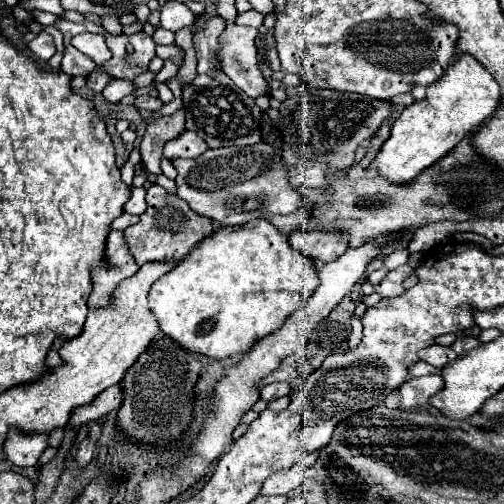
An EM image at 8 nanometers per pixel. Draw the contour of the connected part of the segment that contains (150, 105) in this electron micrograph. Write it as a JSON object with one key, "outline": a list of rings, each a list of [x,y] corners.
{"outline":[[[140,92],[140,94],[136,96],[134,106],[136,106],[138,110],[152,110],[152,112],[156,112],[156,110],[162,108],[162,100],[160,100],[160,98],[152,98],[148,92]]]}

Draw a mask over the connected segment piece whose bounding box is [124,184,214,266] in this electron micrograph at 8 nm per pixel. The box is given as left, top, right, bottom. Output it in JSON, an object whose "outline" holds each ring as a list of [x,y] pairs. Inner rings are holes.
{"outline":[[[158,184],[148,188],[146,204],[148,208],[140,216],[140,222],[124,230],[124,238],[130,246],[130,252],[140,266],[144,262],[154,262],[154,260],[172,260],[172,258],[182,260],[200,240],[206,238],[206,232],[214,230],[212,220],[192,214],[190,206],[184,200],[176,198],[174,194],[168,194]]]}

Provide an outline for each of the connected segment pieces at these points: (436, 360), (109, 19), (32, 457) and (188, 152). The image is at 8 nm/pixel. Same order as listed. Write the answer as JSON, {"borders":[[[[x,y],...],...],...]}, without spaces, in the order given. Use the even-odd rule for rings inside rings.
{"borders":[[[[432,344],[432,346],[424,348],[424,350],[420,350],[420,354],[418,354],[420,360],[424,360],[424,362],[428,362],[430,366],[436,366],[436,368],[444,368],[448,362],[456,360],[456,356],[458,356],[458,354],[456,354],[452,348],[448,348],[448,346],[438,346],[438,344]]],[[[102,16],[100,22],[102,22],[106,32],[110,32],[110,34],[122,34],[122,24],[114,16]]],[[[12,430],[12,434],[6,440],[6,446],[4,446],[6,458],[18,468],[34,466],[38,456],[46,448],[46,440],[48,440],[48,436],[44,436],[44,434],[22,434],[20,436],[18,432]]],[[[184,130],[178,138],[170,140],[164,146],[164,156],[168,160],[174,160],[174,158],[196,158],[204,150],[208,150],[208,144],[200,136],[196,136],[194,132]]]]}

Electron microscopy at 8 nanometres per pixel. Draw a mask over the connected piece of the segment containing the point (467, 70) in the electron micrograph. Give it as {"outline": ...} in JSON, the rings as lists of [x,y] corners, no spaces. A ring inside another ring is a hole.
{"outline":[[[460,56],[454,60],[444,76],[426,90],[426,100],[404,108],[400,118],[392,124],[390,138],[384,142],[378,156],[370,164],[370,168],[374,168],[392,184],[402,186],[414,182],[426,168],[456,148],[462,138],[466,138],[472,130],[478,130],[484,120],[494,114],[496,104],[500,104],[500,88],[492,74],[488,74],[484,66],[480,66],[470,56]]]}

